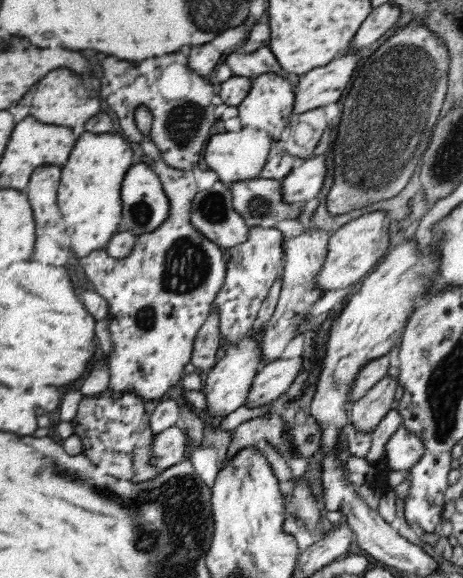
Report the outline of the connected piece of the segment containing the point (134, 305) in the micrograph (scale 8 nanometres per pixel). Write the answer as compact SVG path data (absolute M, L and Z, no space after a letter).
M145 140L138 146L145 155L154 156L155 165L150 168L162 183L169 199L169 216L153 232L135 236L133 251L127 257L113 258L106 249L89 253L80 260L86 278L108 304L107 327L112 340L112 350L108 356L110 386L113 393L135 393L144 400L157 400L174 387L185 375L183 366L189 364L193 352L193 340L197 330L203 326L211 313L211 304L221 290L225 278L225 259L222 250L205 235L193 229L189 223L189 208L193 196L199 193L193 170L179 170L161 160L156 144Z

